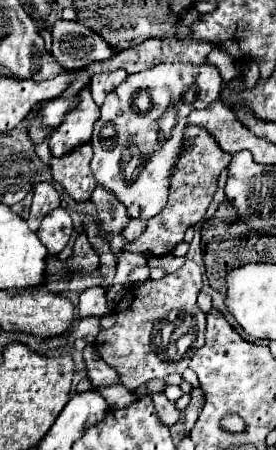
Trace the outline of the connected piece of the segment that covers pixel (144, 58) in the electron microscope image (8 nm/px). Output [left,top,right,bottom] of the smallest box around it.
[85,39,213,79]

